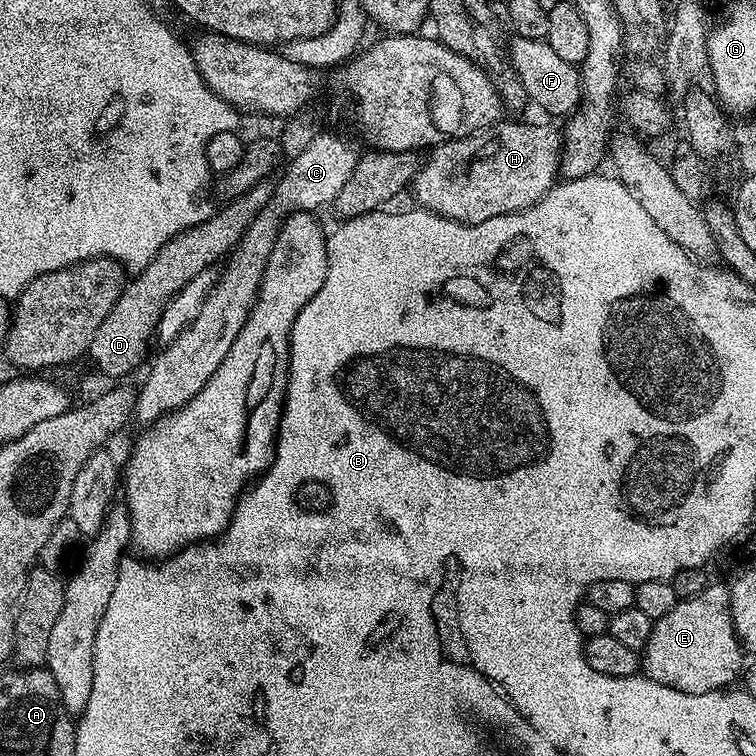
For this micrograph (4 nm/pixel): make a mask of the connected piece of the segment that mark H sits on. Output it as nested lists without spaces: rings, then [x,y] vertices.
[[[506,120],[469,136],[435,145],[430,152],[432,157],[419,165],[410,185],[411,191],[416,191],[416,200],[420,203],[417,205],[448,220],[457,220],[459,224],[481,224],[511,212],[524,212],[546,196],[558,180],[561,133],[548,124],[515,124]]]

